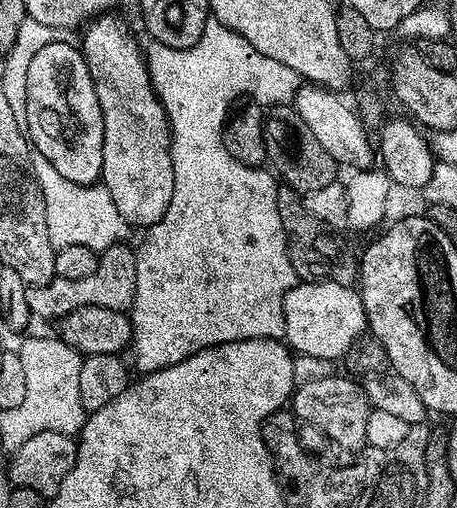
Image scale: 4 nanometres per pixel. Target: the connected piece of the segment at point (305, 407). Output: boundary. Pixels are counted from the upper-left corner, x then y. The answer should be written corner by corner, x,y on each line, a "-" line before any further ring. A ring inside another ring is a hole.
344,376
311,379
311,383
297,385
291,398
291,413
298,422
310,421
339,452
353,459
366,452
367,419
371,406
364,388
352,376

